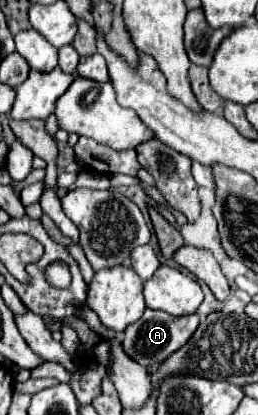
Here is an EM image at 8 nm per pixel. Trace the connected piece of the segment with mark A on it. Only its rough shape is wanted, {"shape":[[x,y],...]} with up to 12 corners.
{"shape":[[146,308],[124,330],[138,364],[164,362],[198,328],[198,314],[176,318]]}

